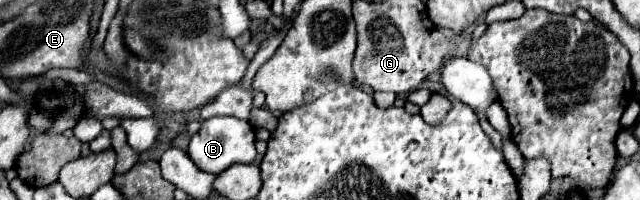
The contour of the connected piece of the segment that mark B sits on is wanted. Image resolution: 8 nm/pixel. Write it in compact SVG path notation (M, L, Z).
M213 117L201 123L201 129L191 137L191 143L187 147L189 159L205 171L219 175L233 163L253 163L255 159L255 129L251 127L249 121L233 119L233 117Z

